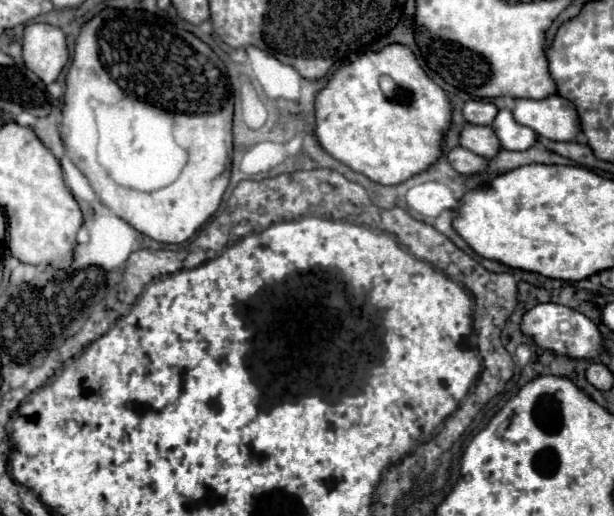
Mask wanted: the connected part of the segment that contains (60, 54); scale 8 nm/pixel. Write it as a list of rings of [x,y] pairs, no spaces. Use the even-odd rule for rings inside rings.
[[[28,24],[22,36],[22,58],[44,84],[54,82],[68,62],[64,32],[52,24]]]

